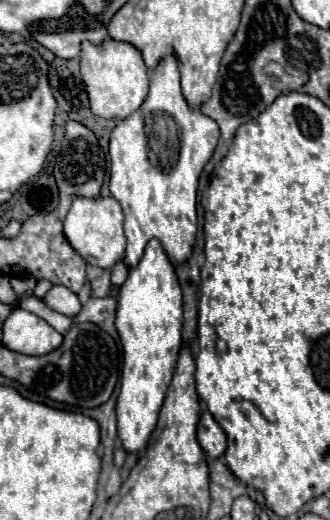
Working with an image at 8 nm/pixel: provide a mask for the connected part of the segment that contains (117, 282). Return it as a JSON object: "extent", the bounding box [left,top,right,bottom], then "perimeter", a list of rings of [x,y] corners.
{"extent":[111,262,127,288],"perimeter":[[[117,262],[115,266],[113,266],[113,270],[111,270],[111,284],[115,286],[115,288],[119,288],[123,282],[125,282],[125,278],[127,278],[127,266],[123,264],[123,262]]]}

